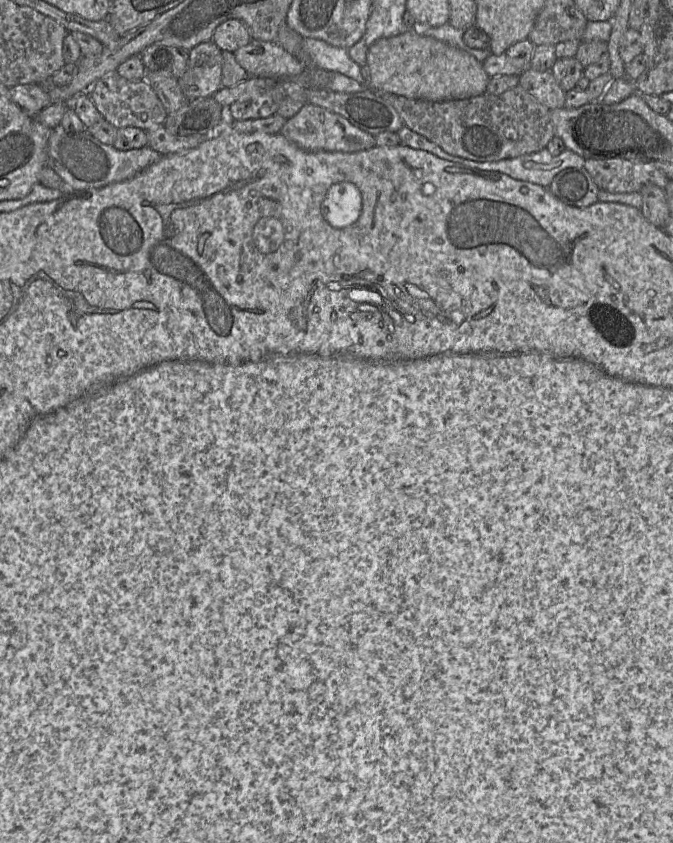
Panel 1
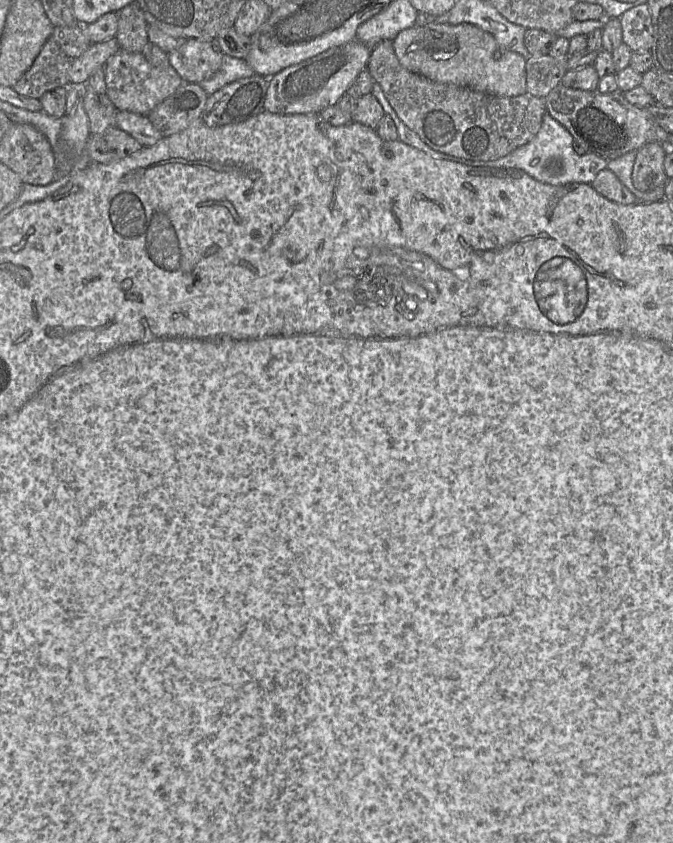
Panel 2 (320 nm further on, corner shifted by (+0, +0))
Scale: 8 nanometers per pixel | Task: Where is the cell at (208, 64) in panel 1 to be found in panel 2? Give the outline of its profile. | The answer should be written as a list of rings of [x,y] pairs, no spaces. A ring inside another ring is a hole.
[[[184,82],[147,115],[153,126],[163,135],[170,136],[188,128],[199,120],[208,94],[198,84]]]

